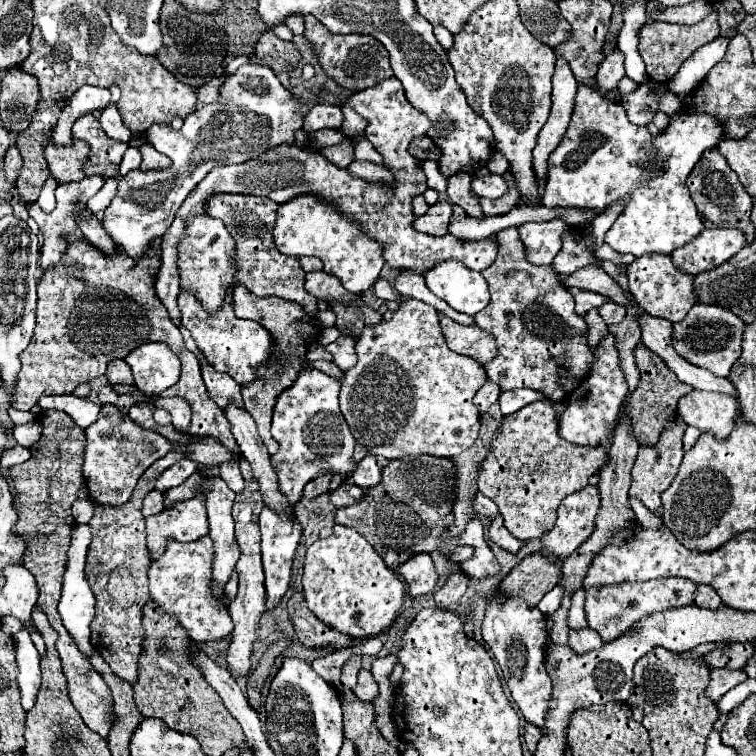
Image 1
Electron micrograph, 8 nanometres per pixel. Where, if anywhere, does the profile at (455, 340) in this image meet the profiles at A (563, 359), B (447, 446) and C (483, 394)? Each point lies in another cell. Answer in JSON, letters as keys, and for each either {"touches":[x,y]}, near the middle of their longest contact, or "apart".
{"A":{"touches":[492,338]},"B":{"touches":[454,350]},"C":"apart"}

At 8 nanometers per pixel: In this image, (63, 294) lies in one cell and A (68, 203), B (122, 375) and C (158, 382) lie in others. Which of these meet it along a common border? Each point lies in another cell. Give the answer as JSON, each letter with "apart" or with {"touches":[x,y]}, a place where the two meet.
{"A":{"touches":[59,260]},"B":{"touches":[111,361]},"C":{"touches":[170,350]}}

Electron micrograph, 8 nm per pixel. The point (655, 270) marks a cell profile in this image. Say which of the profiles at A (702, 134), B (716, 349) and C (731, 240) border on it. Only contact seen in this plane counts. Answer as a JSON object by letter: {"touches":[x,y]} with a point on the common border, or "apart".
{"A":{"touches":[654,253]},"B":{"touches":[685,314]},"C":{"touches":[678,269]}}

